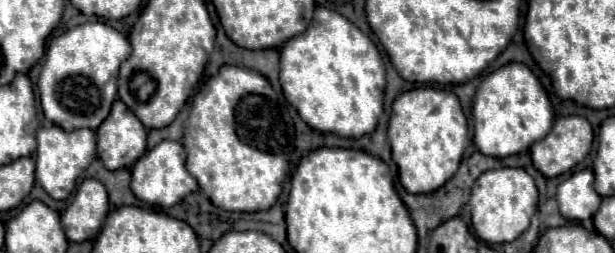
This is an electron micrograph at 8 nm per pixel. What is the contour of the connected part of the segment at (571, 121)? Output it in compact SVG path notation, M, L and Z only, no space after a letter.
M561 116L555 120L551 132L531 146L531 160L545 178L555 178L575 168L589 154L591 144L593 144L593 128L583 116Z

